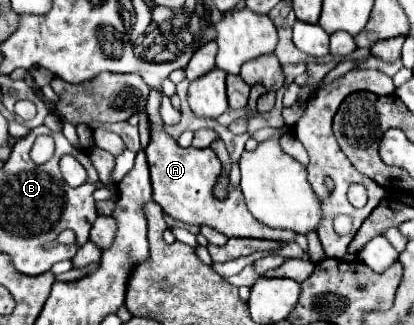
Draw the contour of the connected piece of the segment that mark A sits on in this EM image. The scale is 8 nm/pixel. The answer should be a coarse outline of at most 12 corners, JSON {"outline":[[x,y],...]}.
{"outline":[[152,90],[146,158],[152,200],[184,224],[228,238],[294,242],[248,212],[240,188],[214,196],[212,148],[180,148]]}

